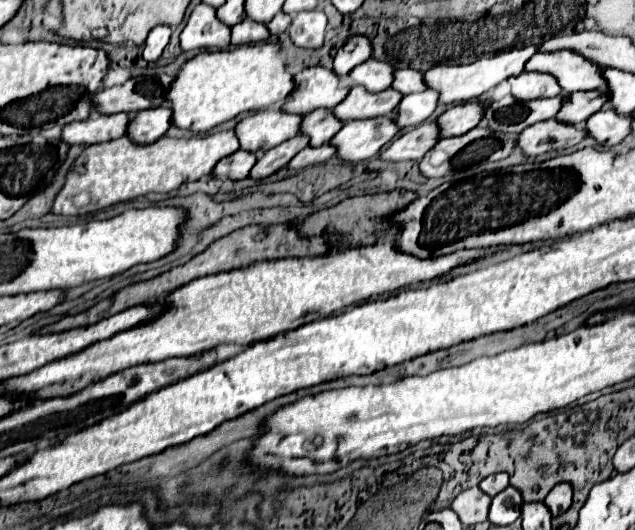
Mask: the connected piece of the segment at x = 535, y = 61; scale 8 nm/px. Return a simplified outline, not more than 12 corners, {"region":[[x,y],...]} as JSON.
{"region":[[569,50],[535,54],[525,72],[555,76],[567,94],[603,88],[601,66]]}

